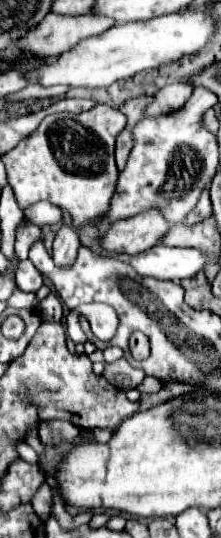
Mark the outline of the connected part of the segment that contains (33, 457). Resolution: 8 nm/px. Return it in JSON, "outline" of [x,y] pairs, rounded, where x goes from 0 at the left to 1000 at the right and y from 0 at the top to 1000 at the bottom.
{"outline":[[[81,823],[72,835],[81,835],[81,842],[90,842],[90,849],[100,849],[109,857],[127,857],[127,861],[145,861],[145,864],[172,864],[172,846],[163,846],[163,838],[154,838],[127,823]]]}

